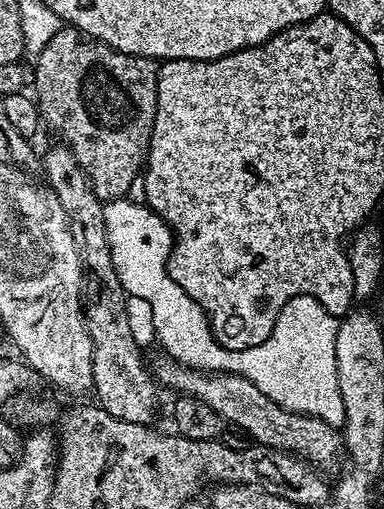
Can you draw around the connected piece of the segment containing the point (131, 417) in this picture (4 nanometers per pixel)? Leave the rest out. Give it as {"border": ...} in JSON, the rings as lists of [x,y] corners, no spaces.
{"border":[[[58,145],[51,147],[47,152],[42,152],[41,167],[47,173],[46,182],[50,190],[54,191],[57,201],[61,201],[61,209],[65,209],[68,219],[71,220],[71,232],[73,241],[79,250],[79,259],[83,263],[85,276],[85,302],[83,304],[83,317],[86,321],[87,332],[93,341],[93,393],[98,399],[98,406],[118,420],[130,421],[134,424],[152,422],[155,410],[159,407],[159,391],[155,388],[155,379],[147,372],[147,363],[143,360],[144,352],[139,348],[130,332],[129,320],[125,318],[125,301],[127,292],[124,291],[121,281],[117,277],[117,269],[113,269],[113,253],[109,249],[109,233],[105,229],[105,203],[97,197],[85,169],[77,161],[75,152],[70,146]]]}

